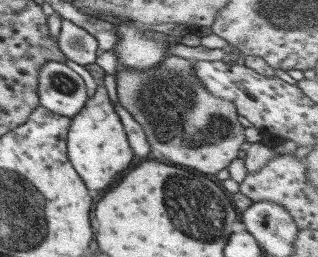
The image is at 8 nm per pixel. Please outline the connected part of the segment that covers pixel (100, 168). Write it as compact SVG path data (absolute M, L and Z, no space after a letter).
M98 82L93 95L71 116L66 133L66 156L73 169L83 179L85 187L91 191L101 191L119 179L119 175L129 167L133 155L119 117L107 98L105 87Z

